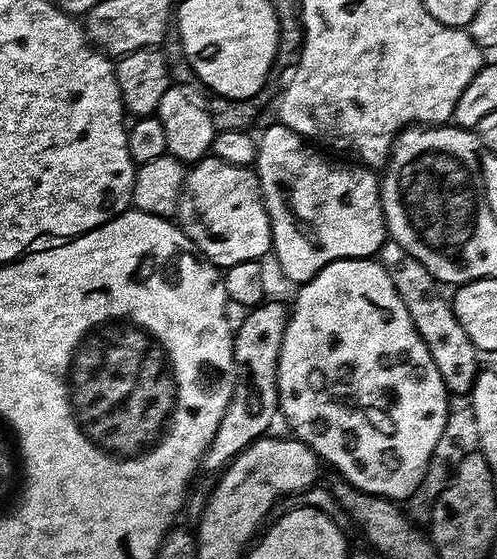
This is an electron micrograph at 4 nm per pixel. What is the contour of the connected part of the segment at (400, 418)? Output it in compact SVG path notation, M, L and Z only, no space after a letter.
M357 257L328 263L328 267L319 271L311 281L301 282L297 289L298 298L290 309L290 321L286 324L278 360L278 407L281 416L286 416L286 421L294 432L291 434L317 453L325 464L327 461L338 472L337 476L341 480L347 481L362 493L371 493L373 497L385 497L388 501L402 503L405 497L412 496L421 487L422 480L426 477L426 468L446 433L451 398L446 392L444 379L440 379L440 371L436 371L436 363L432 363L432 355L428 355L428 347L424 347L424 339L420 339L412 323L412 315L408 315L404 299L396 295L396 287L392 287L392 279L388 279L388 271L384 271L381 261Z

